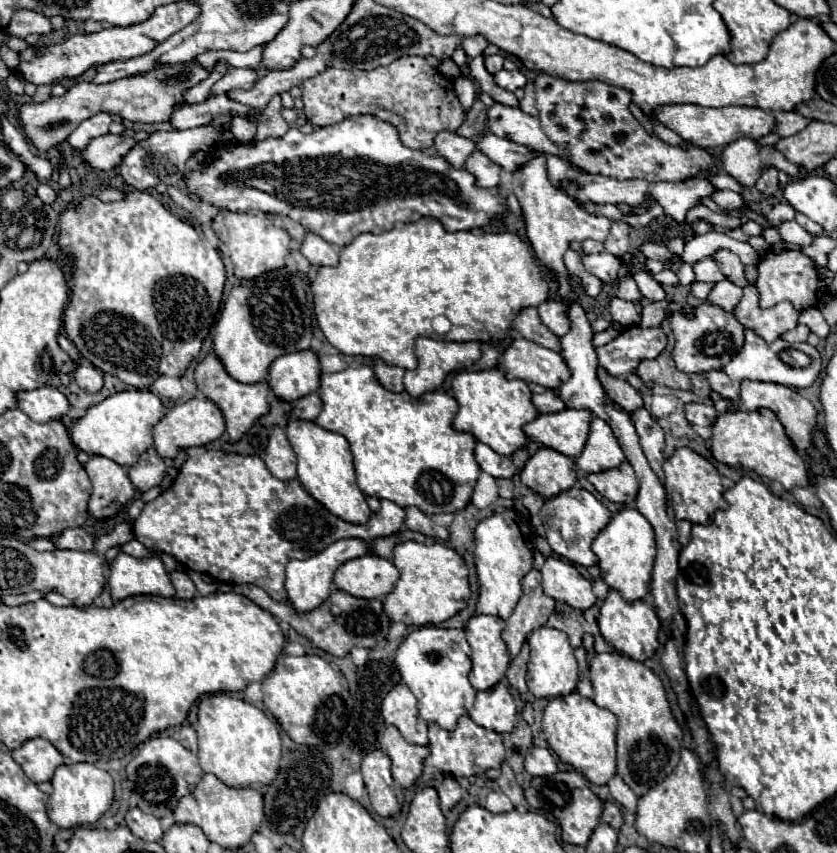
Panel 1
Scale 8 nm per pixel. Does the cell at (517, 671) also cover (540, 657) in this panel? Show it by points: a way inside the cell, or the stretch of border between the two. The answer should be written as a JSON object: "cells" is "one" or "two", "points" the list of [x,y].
{"cells":"two","points":[[527,641],[530,646],[530,658],[529,663],[527,664],[526,683],[531,698]]}

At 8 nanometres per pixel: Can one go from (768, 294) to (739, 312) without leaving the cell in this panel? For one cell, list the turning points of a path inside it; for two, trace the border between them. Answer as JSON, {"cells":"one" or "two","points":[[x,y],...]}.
{"cells":"two","points":[[752,284],[758,292],[759,308],[770,308],[787,301],[791,302],[794,309],[800,312]]}

